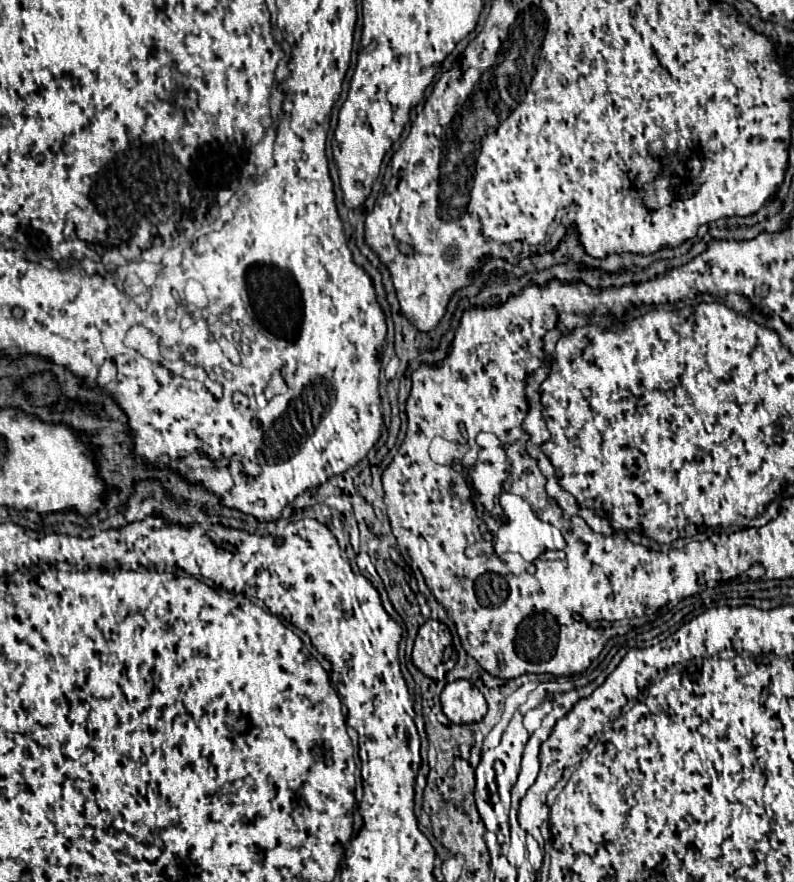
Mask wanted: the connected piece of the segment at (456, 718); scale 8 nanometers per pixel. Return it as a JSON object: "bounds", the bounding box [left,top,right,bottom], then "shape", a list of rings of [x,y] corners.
{"bounds":[441,679,487,723],"shape":[[[465,679],[447,683],[441,693],[441,707],[451,723],[475,723],[487,713],[485,697]]]}

